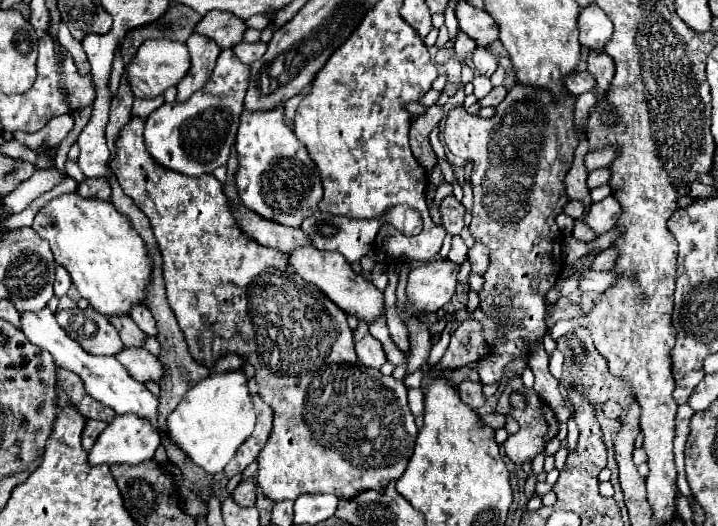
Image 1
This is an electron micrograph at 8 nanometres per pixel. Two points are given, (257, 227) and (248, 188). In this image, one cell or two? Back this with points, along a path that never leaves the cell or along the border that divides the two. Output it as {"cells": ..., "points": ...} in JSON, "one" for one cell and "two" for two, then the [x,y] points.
{"cells":"two","points":[[238,163],[236,183],[242,203],[245,203],[246,207],[249,207],[253,212],[257,212],[259,216],[267,220],[274,220],[285,226]]}

